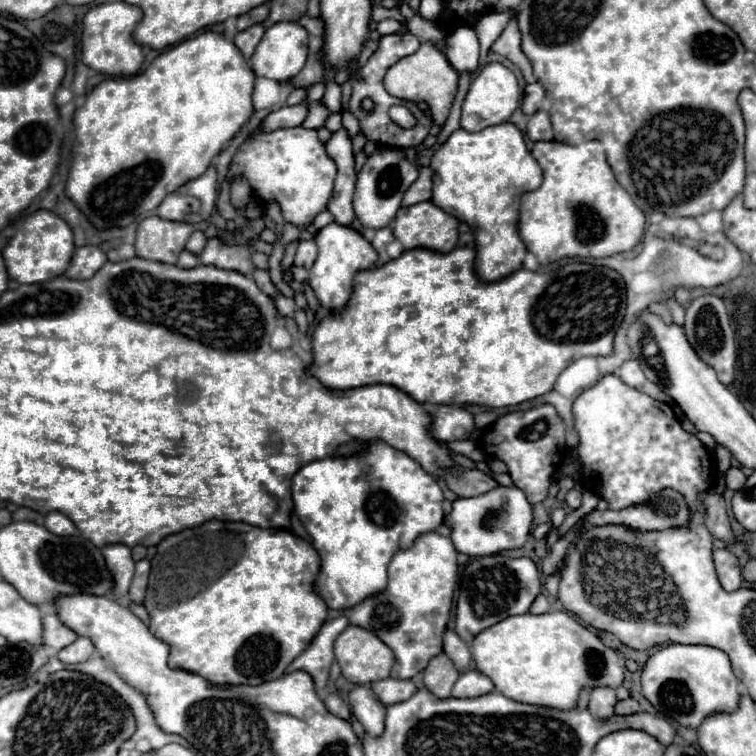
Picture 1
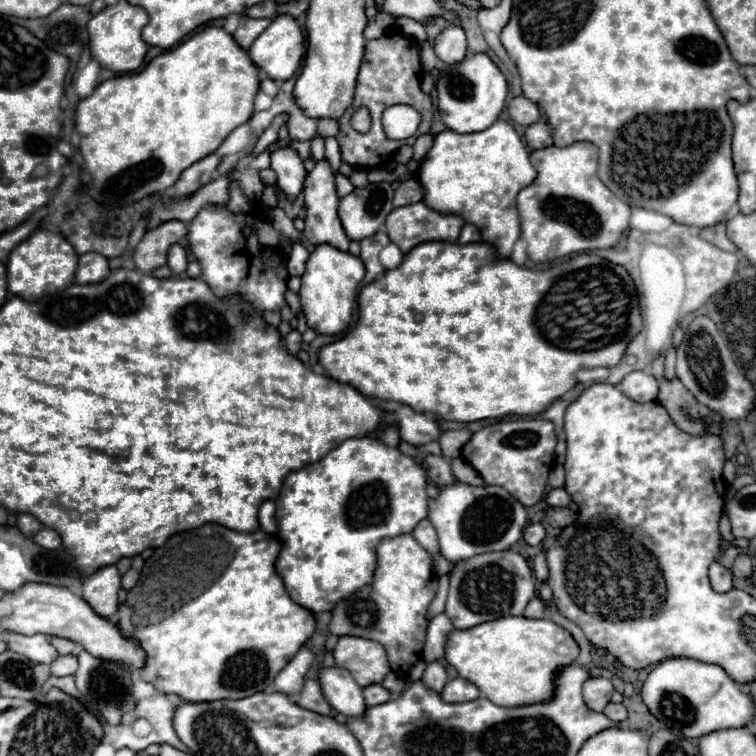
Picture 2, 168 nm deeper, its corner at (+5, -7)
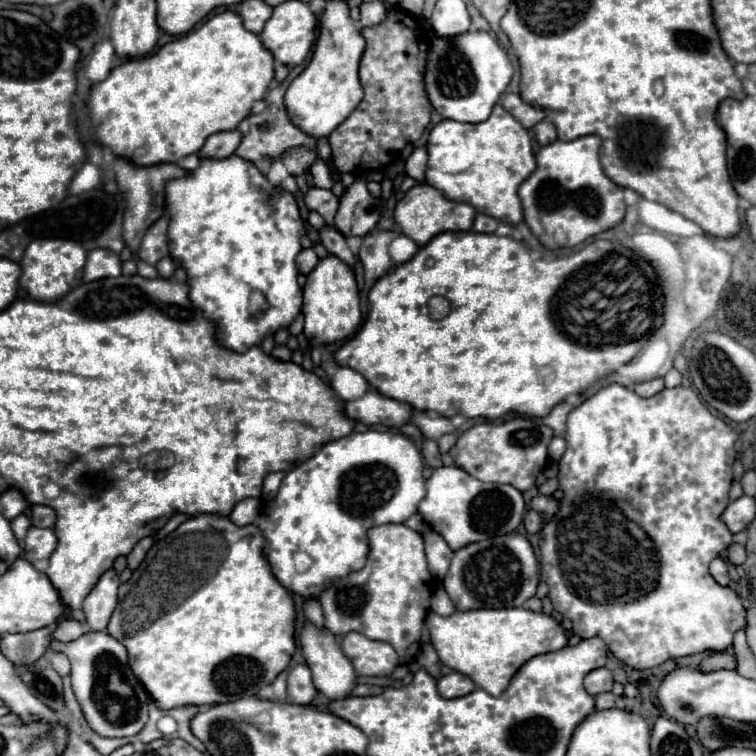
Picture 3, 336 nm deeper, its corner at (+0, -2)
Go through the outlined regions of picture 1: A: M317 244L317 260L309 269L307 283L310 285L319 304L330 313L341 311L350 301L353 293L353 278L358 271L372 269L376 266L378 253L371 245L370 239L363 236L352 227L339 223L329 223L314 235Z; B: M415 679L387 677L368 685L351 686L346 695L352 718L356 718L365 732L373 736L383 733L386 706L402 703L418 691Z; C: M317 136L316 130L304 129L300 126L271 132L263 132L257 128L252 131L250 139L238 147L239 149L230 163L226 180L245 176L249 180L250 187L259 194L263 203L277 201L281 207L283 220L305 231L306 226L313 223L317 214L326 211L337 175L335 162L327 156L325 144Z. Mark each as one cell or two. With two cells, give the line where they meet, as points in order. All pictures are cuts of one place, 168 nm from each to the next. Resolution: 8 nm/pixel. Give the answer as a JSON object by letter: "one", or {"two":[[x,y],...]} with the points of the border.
{"A":"one","B":{"two":[[370,684],[369,686],[373,693],[386,705]]},"C":"one"}

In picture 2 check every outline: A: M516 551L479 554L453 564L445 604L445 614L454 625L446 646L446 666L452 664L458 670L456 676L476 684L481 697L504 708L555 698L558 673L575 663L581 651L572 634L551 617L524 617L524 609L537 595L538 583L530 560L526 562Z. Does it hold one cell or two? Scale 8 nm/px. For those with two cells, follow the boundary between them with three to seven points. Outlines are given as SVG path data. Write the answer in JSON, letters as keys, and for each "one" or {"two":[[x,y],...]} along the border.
{"A":{"two":[[523,615],[502,616],[489,621],[483,621],[467,629],[454,629]]}}

